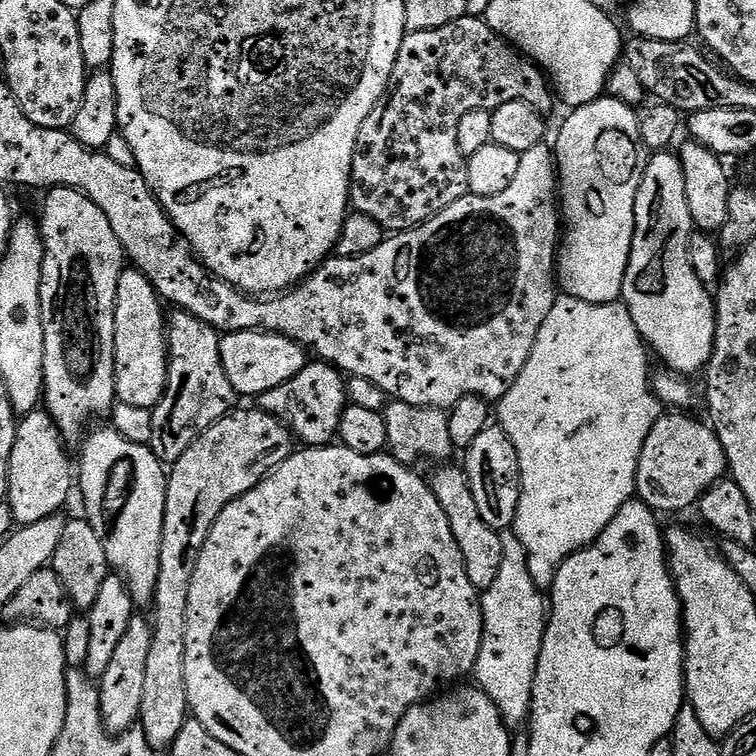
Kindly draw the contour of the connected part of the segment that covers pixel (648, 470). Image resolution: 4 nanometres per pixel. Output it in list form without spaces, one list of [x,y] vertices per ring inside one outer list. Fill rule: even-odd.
[[[672,410],[662,414],[658,422],[650,430],[646,442],[642,446],[642,454],[638,458],[638,474],[636,475],[636,496],[646,506],[650,506],[653,512],[680,512],[683,508],[699,505],[700,497],[710,486],[714,486],[719,480],[725,479],[728,471],[726,454],[722,450],[722,442],[718,442],[716,432],[703,419],[695,420],[692,416],[684,416],[683,411]]]

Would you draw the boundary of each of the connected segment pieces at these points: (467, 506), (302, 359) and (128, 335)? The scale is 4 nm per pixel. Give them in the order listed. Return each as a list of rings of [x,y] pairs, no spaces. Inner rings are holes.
[[[440,466],[433,476],[430,476],[432,493],[434,498],[438,498],[438,506],[450,518],[450,530],[454,530],[454,542],[458,542],[458,550],[462,550],[462,562],[466,566],[466,574],[470,574],[470,582],[481,590],[494,586],[494,578],[498,578],[498,569],[502,566],[502,538],[500,532],[495,528],[486,526],[482,522],[482,513],[478,511],[478,505],[474,503],[474,490],[470,490],[468,475],[464,472],[463,467],[448,468],[452,466]]]
[[[225,332],[220,338],[222,366],[226,366],[226,378],[234,386],[237,397],[259,398],[266,390],[290,382],[294,374],[301,372],[310,363],[309,353],[298,342],[273,332]]]
[[[125,267],[124,273],[118,278],[118,294],[116,295],[116,309],[114,310],[114,362],[116,363],[116,398],[119,403],[153,409],[162,398],[168,377],[168,337],[166,335],[166,312],[163,312],[160,307],[162,307],[162,301],[156,295],[152,283],[137,268]]]

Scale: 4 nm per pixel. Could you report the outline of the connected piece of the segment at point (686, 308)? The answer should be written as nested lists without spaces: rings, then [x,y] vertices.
[[[668,150],[657,151],[652,157],[638,186],[634,238],[622,302],[630,310],[630,318],[634,318],[634,326],[638,326],[645,345],[658,354],[669,371],[697,375],[707,367],[713,352],[715,301],[690,263],[688,244],[694,225],[686,201],[680,157]]]

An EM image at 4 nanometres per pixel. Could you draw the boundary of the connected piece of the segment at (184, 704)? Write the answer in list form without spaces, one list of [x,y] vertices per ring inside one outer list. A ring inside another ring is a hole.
[[[234,410],[222,418],[210,430],[206,430],[171,465],[166,486],[166,510],[162,522],[162,550],[158,566],[158,586],[150,605],[152,637],[150,638],[150,655],[146,658],[146,679],[142,694],[142,710],[139,727],[146,734],[150,746],[157,750],[171,749],[172,743],[182,734],[184,723],[190,718],[188,699],[186,698],[186,602],[190,600],[190,578],[194,578],[194,566],[198,566],[198,554],[222,510],[234,498],[254,490],[294,451],[294,437],[283,422],[270,414],[259,410],[240,412]]]

